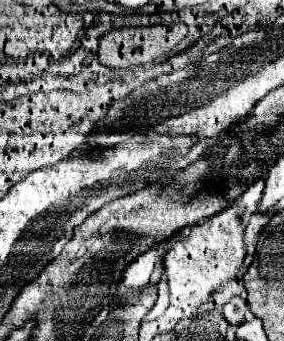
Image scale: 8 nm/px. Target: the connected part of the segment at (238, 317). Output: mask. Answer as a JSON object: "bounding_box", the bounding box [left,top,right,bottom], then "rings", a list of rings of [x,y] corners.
{"bounding_box":[223,297,249,325],"rings":[[[233,297],[229,303],[223,305],[223,317],[227,319],[229,325],[241,325],[245,321],[245,315],[249,313],[249,305],[241,297]]]}

